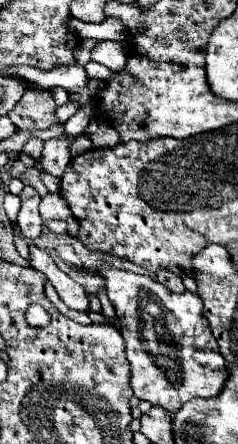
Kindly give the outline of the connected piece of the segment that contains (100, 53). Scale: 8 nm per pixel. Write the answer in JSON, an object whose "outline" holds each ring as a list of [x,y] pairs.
{"outline":[[[98,42],[92,52],[92,60],[118,72],[124,68],[124,62],[128,60],[128,52],[124,42]]]}

